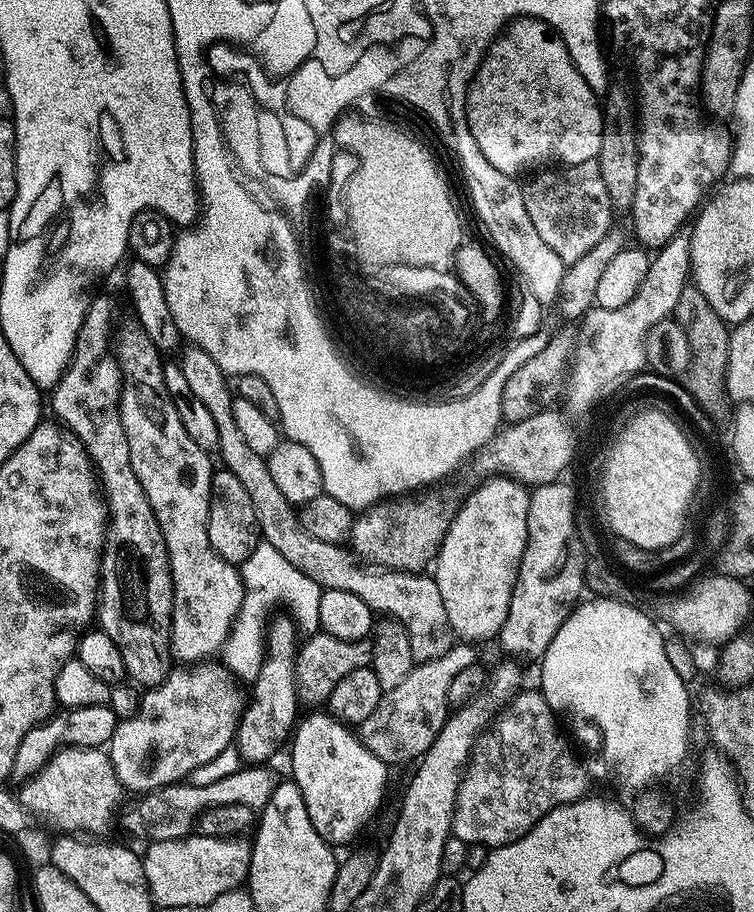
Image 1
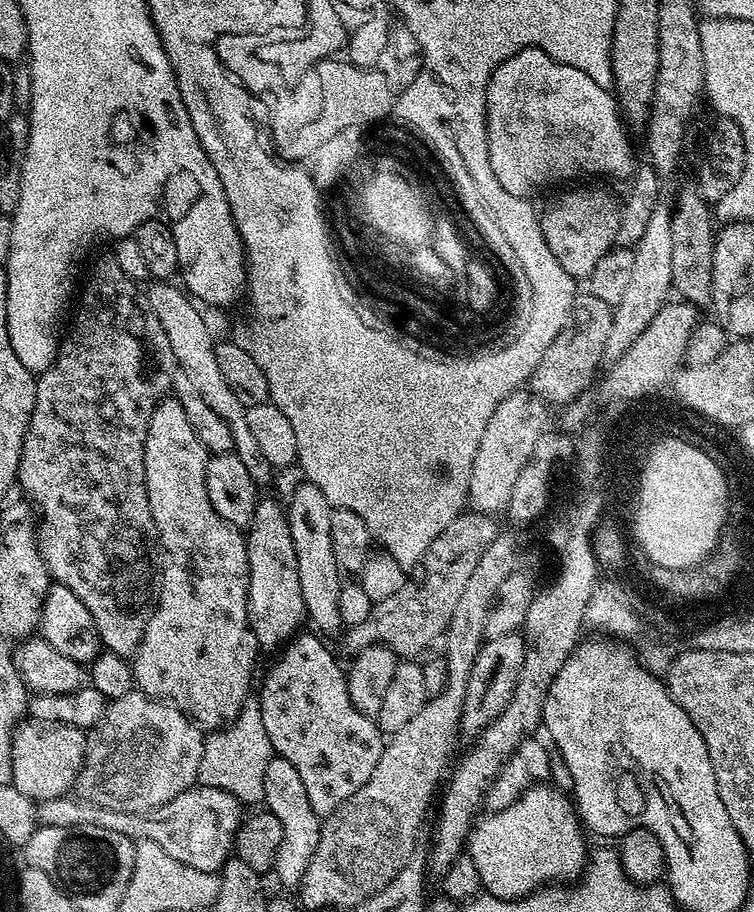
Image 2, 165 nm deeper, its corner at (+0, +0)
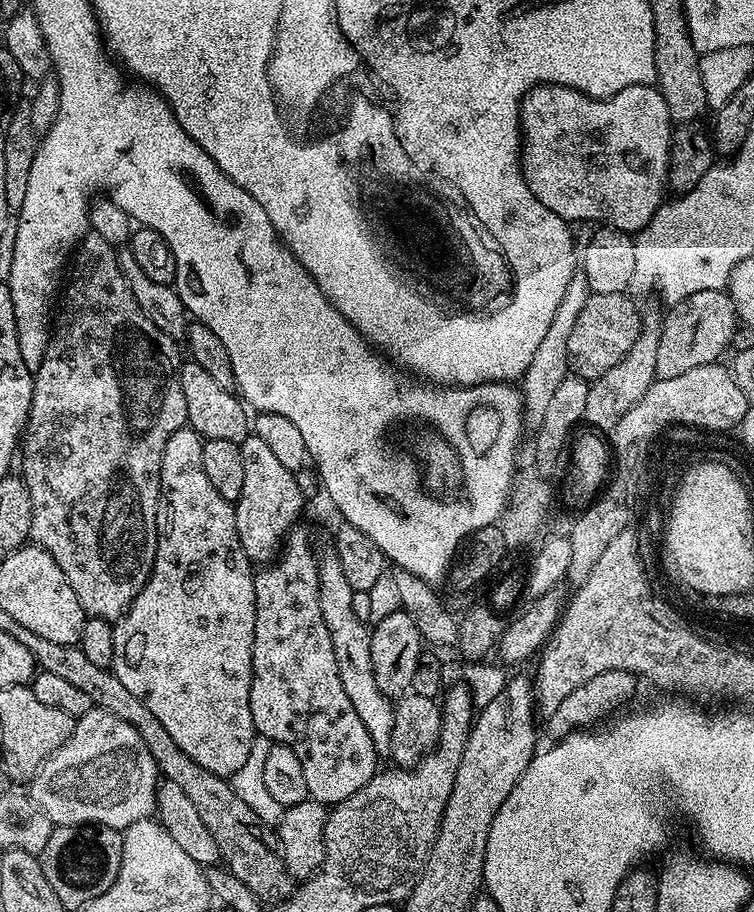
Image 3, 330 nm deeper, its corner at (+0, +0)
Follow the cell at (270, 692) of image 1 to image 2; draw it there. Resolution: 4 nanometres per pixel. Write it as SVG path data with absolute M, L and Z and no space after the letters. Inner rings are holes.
M261 499L254 510L254 518L246 532L248 542L248 622L256 639L257 649L279 650L301 631L308 611L302 602L302 582L298 582L298 558L294 558L294 542L290 538L288 514L283 503Z

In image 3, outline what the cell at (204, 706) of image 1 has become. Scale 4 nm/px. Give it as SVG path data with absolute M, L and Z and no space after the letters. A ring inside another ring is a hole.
M93 707L86 714L78 717L74 730L70 734L70 738L66 738L66 742L58 750L54 750L54 754L50 758L46 758L46 762L42 762L39 770L32 775L30 781L30 795L32 800L46 814L46 818L52 820L53 825L61 824L105 824L108 828L123 830L130 827L134 822L151 817L156 806L156 785L158 783L158 769L150 750L146 748L146 742L142 742L142 734L138 734L138 730L134 730L134 726L130 726L130 722L126 722L122 718L110 714L106 710Z

